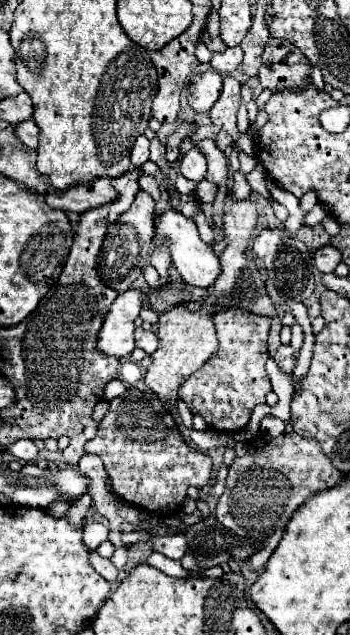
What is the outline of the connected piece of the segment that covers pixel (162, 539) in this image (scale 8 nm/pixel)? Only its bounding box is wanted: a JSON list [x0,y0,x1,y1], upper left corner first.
[150,533,186,559]

